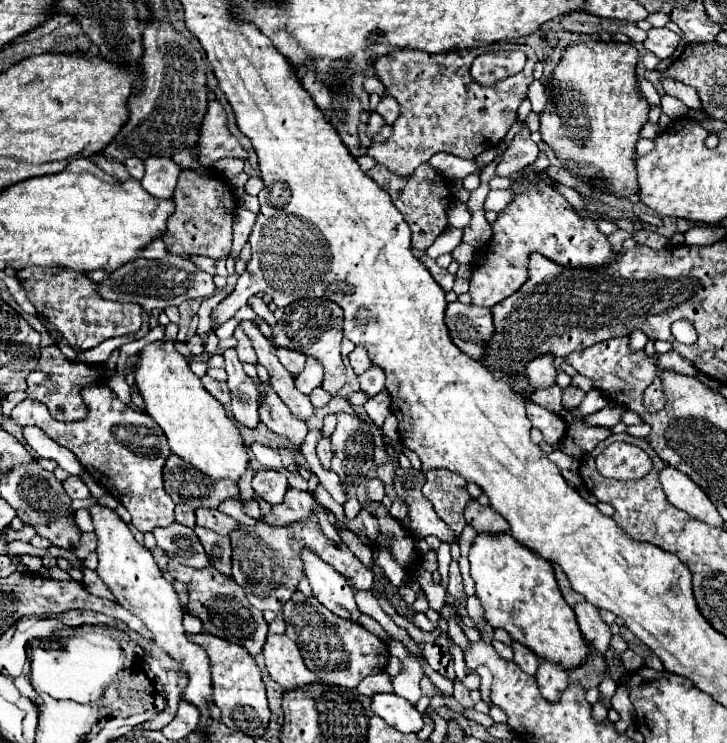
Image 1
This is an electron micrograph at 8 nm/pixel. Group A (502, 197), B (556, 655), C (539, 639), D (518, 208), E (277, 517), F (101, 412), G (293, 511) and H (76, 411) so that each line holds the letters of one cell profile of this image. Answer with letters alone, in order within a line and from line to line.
A
B C
D
E G
F
H

